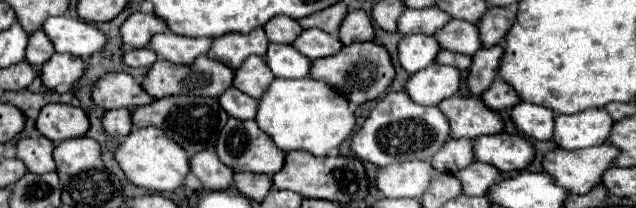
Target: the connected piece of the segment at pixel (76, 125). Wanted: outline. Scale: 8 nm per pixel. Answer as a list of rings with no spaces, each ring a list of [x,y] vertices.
[[[47,104],[39,112],[37,130],[57,144],[67,138],[85,136],[89,130],[89,116],[71,104]]]

